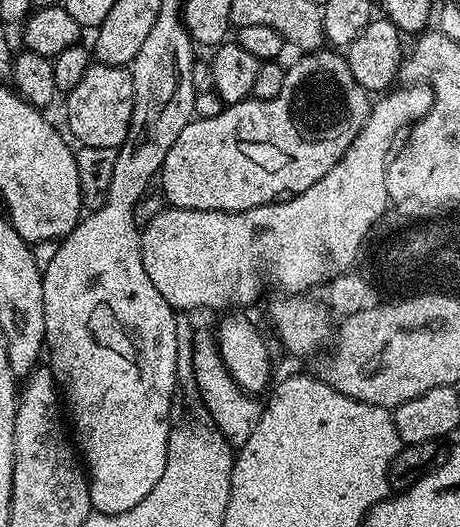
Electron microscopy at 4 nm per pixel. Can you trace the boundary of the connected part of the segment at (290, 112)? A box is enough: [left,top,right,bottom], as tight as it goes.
[158,52,373,213]

